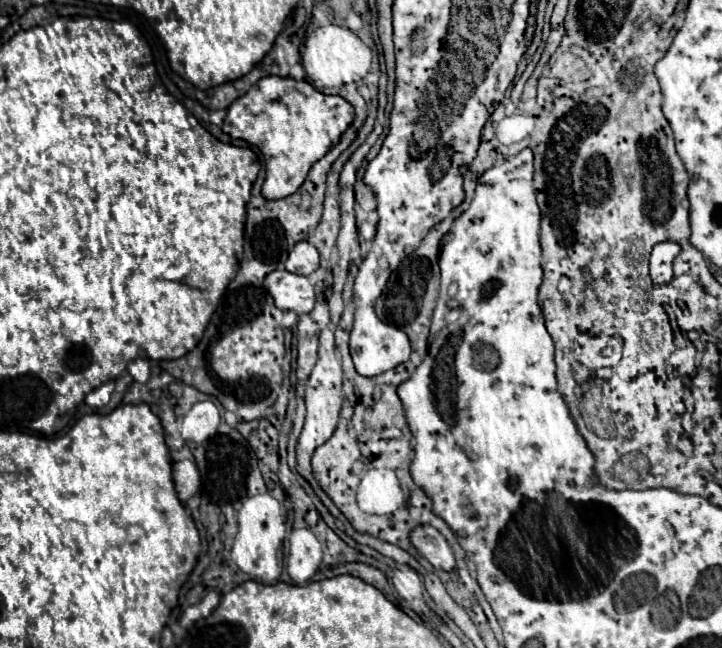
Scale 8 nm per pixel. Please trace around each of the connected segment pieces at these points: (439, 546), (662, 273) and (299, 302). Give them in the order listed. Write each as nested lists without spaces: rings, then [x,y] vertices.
[[[416,526],[410,532],[410,542],[414,548],[436,568],[450,572],[454,568],[454,556],[446,538],[434,526]]]
[[[660,242],[652,248],[650,256],[650,276],[654,286],[668,284],[673,278],[673,260],[680,254],[682,246],[678,242]]]
[[[274,270],[266,276],[266,288],[280,310],[306,314],[314,308],[314,286],[306,276],[292,274],[288,270]]]

